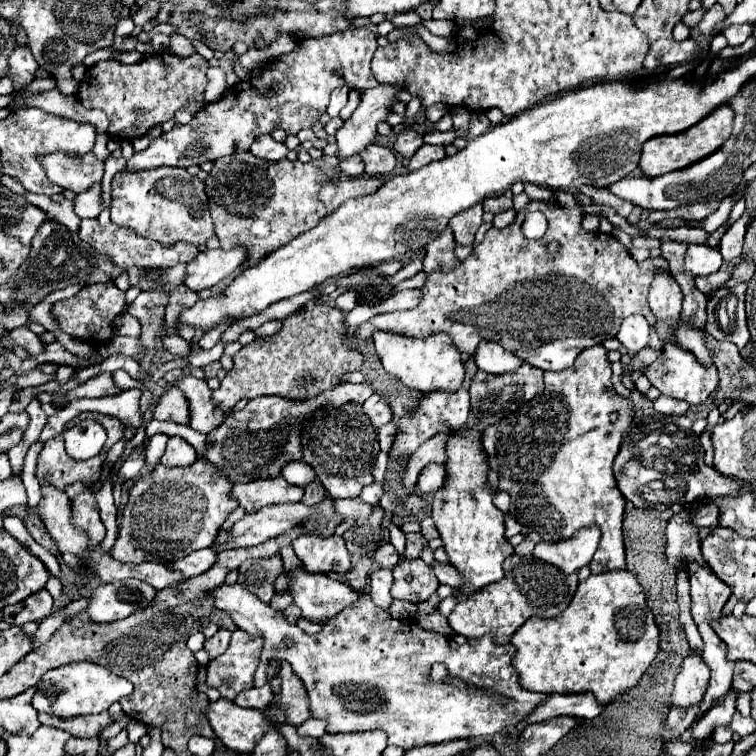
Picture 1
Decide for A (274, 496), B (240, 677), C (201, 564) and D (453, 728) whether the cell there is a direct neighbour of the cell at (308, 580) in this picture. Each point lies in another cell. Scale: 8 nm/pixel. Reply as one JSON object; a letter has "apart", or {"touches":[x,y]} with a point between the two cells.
{"A":"apart","B":"apart","C":"apart","D":{"touches":[343,609]}}

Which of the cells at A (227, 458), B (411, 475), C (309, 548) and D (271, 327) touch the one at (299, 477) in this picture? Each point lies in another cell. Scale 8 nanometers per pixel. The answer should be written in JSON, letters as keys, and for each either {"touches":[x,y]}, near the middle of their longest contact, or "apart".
{"A":{"touches":[287,464]},"B":"apart","C":"apart","D":"apart"}

